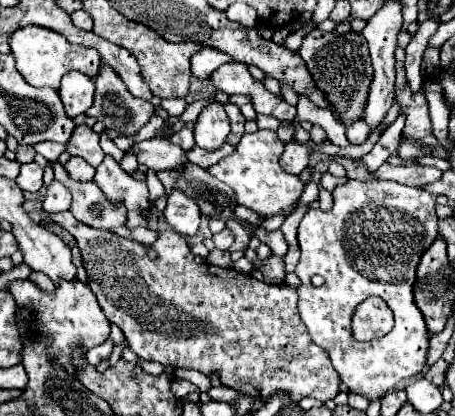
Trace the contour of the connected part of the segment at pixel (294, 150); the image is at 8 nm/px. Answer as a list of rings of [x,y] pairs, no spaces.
[[[291,141],[291,143],[285,145],[285,151],[283,151],[279,163],[287,173],[299,175],[309,165],[309,155],[311,155],[311,151],[309,151],[307,145]]]

